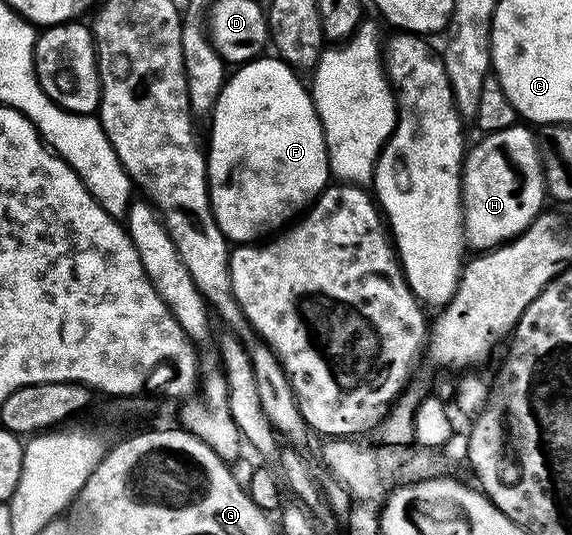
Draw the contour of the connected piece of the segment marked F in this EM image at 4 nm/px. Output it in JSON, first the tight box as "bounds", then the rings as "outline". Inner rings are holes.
{"bounds":[206,55,331,243],"outline":[[[263,55],[247,61],[225,78],[225,85],[208,121],[210,149],[208,145],[206,178],[210,181],[210,206],[227,242],[254,243],[281,230],[287,223],[293,222],[307,206],[317,201],[319,193],[331,180],[322,121],[314,108],[313,96],[307,86],[305,89],[298,82],[298,78],[299,74],[294,69],[274,55]]]}

